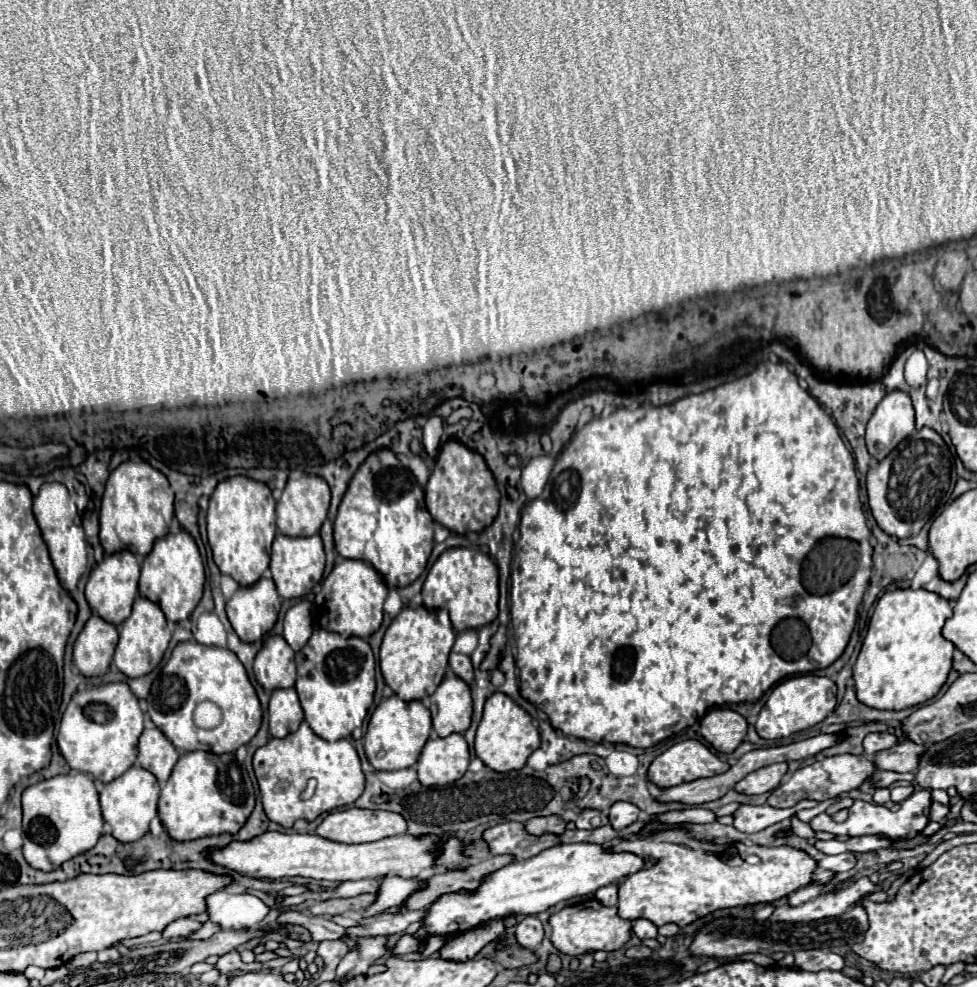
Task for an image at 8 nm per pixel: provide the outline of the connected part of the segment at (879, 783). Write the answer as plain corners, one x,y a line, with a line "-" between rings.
876,772
868,778
868,782
872,784
872,788
888,788
894,782
914,782
912,774
900,774
900,772

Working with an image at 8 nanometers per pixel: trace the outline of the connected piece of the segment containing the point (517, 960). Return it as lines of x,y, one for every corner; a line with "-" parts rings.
506,932
504,936
498,936
490,944
486,944
476,956
490,958
490,960
498,962
502,968
522,968
522,966
534,964
538,960
532,950
518,946
518,942
514,940
514,936
510,932

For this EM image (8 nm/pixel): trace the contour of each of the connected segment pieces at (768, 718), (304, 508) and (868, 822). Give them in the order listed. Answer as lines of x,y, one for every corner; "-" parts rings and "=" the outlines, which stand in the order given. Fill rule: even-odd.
802,674
792,676
776,684
764,702
758,720
756,720
756,732
760,738
776,740
786,738
794,732
806,730
818,722
822,722
836,706
836,684
832,678
826,676
814,676
814,674
=
302,474
296,480
290,478
286,482
282,496
278,500
278,506
276,506
278,530
288,536
312,536
320,530
322,522
326,520
328,506
330,506
330,488
324,478
314,476
314,474
=
916,790
916,792
914,792
914,794
910,796
910,798
906,798
906,800
904,800
904,802
900,804
900,810
896,810
896,812
892,812
892,810
890,810
890,808
886,808
886,806
880,806
880,804
874,804
874,802
864,802
864,800
854,800
854,804
850,806
850,812
848,812
848,818
846,818
844,822
835,822
830,817
830,820
832,820
832,822
828,822
828,826
826,826
824,830
814,830
814,831
815,832
825,831
832,834
842,834
842,836
864,836
864,834
884,834
884,836
888,836
888,838
892,838
892,840
906,840
906,838
914,838
916,834
920,834
920,832
924,830
924,826
926,826
926,824
930,822
930,820
928,820
928,814
930,814
930,804
932,804
932,796
930,796
930,790

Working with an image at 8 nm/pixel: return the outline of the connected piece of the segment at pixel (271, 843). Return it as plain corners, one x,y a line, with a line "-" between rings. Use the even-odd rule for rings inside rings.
264,832
260,836
254,836
252,840
240,842
234,840
224,848
212,848
206,852
208,860
212,864
224,866
228,870
234,870
242,876
254,876
254,878
290,878
290,876
306,876
316,880
362,880
362,878
382,878
390,872
400,874
402,878
414,878
420,870
430,868
434,864
444,864
446,870
462,868
462,840
456,834
448,834
444,840
442,854
434,858
438,838
436,836
424,836
414,838
408,834
390,836
384,840
368,842
368,844
340,844
332,840
324,840
316,834
284,834
284,832

